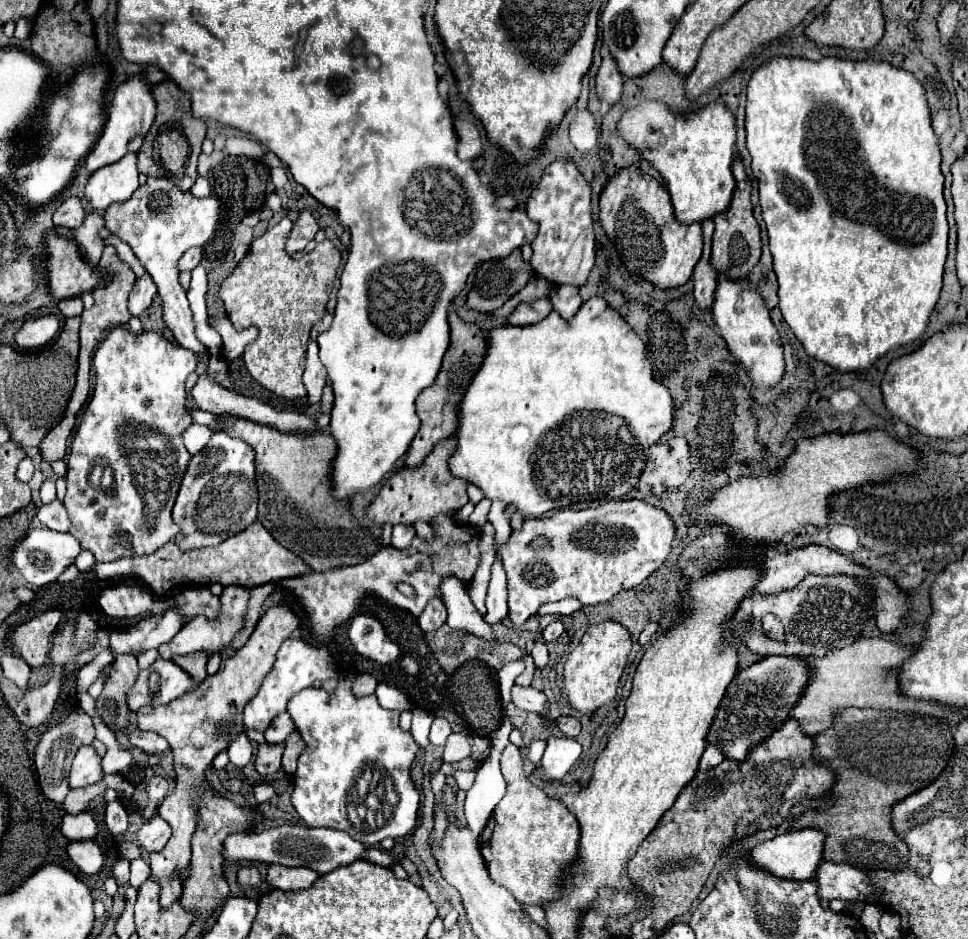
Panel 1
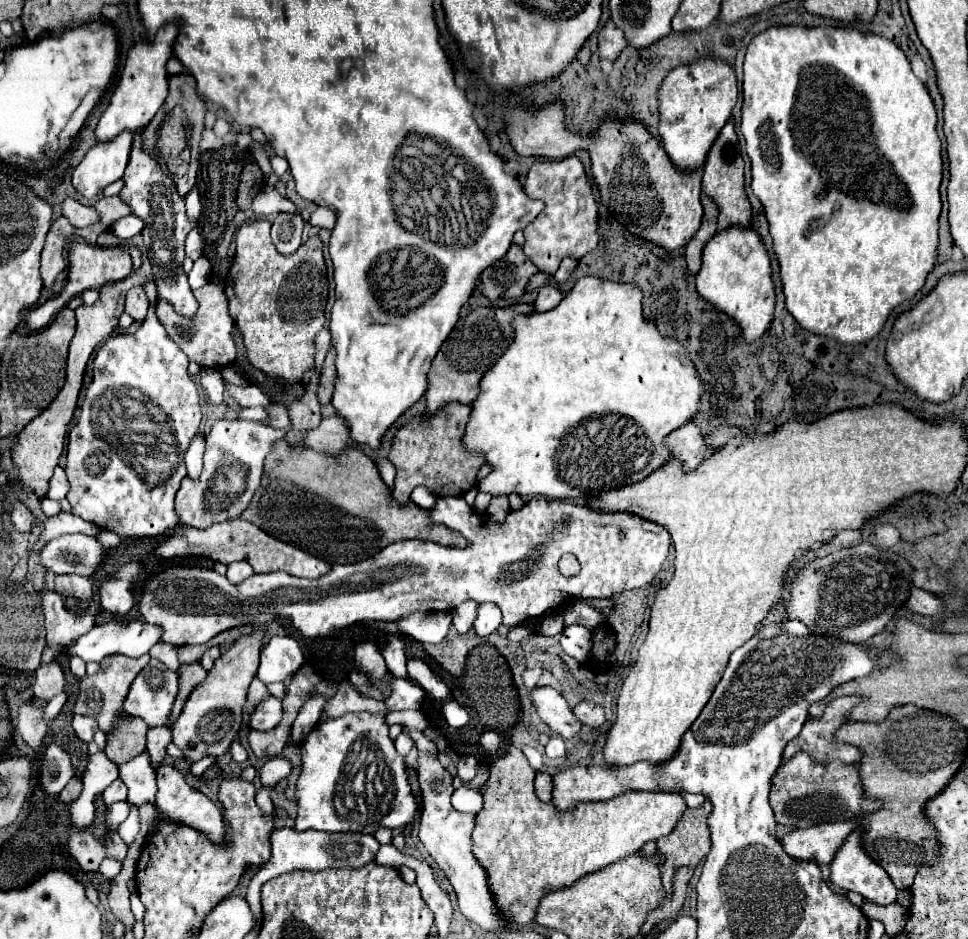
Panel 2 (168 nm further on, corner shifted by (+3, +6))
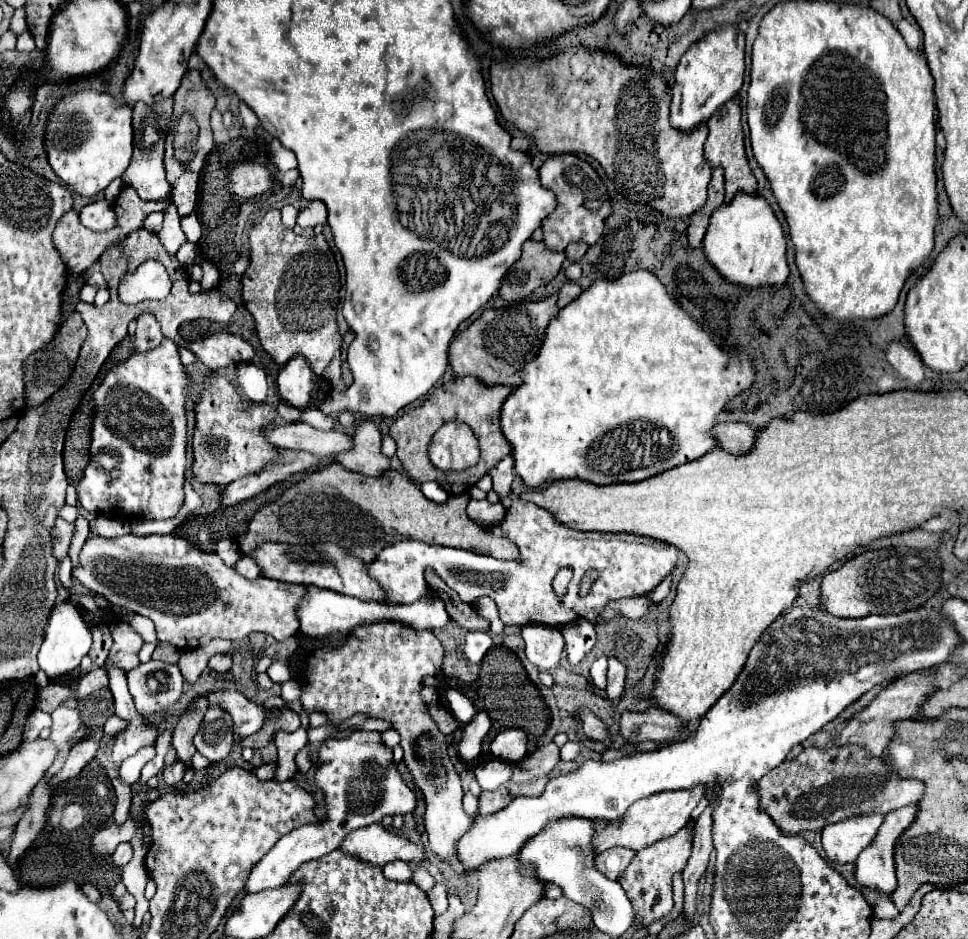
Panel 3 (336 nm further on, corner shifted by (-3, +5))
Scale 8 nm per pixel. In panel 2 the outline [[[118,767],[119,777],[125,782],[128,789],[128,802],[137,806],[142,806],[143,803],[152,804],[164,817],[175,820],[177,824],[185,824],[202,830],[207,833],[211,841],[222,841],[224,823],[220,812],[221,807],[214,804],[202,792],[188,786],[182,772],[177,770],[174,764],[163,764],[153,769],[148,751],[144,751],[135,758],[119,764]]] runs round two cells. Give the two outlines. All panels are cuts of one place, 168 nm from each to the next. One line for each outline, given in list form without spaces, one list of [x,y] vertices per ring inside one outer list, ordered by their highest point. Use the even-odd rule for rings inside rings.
[[[148,751],[140,752],[138,756],[119,764],[118,767],[119,777],[128,789],[127,801],[137,806],[142,806],[143,803],[155,806],[158,786]]]
[[[163,764],[156,767],[156,783],[158,791],[156,794],[156,805],[158,811],[169,817],[170,820],[175,820],[177,824],[185,824],[192,828],[202,830],[207,833],[208,838],[214,842],[221,842],[224,834],[224,823],[221,817],[221,807],[214,804],[202,792],[193,790],[187,785],[182,772],[175,768],[174,764]]]

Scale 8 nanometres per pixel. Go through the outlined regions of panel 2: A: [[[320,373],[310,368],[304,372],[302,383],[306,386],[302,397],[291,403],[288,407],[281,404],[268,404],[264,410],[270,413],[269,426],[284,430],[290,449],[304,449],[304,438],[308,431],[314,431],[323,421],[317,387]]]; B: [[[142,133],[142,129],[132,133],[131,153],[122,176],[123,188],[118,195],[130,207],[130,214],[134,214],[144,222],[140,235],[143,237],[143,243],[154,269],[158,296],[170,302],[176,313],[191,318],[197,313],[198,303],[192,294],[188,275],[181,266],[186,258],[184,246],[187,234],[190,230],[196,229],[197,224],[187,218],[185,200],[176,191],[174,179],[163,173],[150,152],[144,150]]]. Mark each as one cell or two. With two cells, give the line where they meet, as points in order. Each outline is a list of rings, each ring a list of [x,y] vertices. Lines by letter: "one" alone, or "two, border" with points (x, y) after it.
A: two, border (288, 407), (287, 414), (290, 419), (290, 428), (285, 432)
B: one

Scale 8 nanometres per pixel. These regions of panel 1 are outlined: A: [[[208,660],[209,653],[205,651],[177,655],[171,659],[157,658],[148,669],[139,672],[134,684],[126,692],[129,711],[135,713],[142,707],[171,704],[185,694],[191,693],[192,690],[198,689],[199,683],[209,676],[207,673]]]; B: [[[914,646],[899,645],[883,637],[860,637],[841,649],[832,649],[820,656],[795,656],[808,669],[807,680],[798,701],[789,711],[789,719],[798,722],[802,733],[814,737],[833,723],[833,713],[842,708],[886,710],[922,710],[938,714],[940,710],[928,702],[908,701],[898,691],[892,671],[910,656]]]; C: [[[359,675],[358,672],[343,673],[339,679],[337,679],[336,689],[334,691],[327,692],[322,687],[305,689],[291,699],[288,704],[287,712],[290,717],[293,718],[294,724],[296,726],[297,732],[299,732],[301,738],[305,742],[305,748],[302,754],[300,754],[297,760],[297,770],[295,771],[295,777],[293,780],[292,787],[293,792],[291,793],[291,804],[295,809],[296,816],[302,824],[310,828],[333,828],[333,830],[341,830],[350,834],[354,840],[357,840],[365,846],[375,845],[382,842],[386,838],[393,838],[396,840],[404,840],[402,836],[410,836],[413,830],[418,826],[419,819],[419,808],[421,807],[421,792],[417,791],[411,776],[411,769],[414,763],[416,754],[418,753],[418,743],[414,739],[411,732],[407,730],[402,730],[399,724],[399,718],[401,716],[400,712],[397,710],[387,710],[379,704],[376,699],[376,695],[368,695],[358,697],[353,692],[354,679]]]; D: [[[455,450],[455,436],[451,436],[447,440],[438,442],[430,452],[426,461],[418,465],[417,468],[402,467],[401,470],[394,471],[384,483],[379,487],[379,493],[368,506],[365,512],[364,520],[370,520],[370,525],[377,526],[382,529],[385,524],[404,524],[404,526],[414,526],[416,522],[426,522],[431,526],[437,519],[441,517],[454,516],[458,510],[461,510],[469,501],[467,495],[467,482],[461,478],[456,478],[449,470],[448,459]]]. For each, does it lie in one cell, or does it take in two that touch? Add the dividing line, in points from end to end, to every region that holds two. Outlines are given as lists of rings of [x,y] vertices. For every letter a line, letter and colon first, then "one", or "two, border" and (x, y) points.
A: two, border (170, 659), (185, 670), (199, 682)
B: one
C: one
D: one

